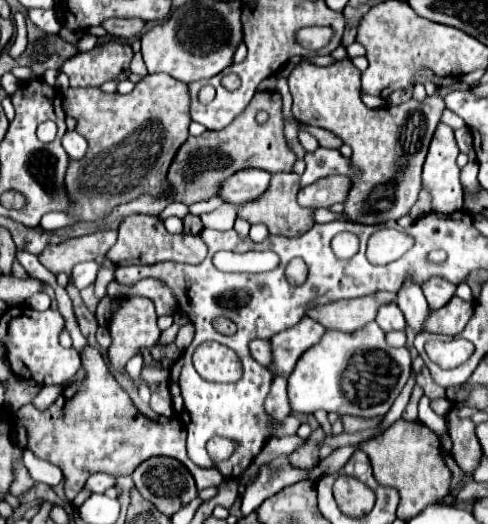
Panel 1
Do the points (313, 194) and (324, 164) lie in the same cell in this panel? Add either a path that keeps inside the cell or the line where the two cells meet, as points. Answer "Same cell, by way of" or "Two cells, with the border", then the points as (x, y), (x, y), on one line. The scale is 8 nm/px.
Two cells, with the border (302, 187), (309, 186), (309, 184), (313, 184), (313, 182), (317, 182), (321, 178), (332, 175), (341, 175), (352, 179)

